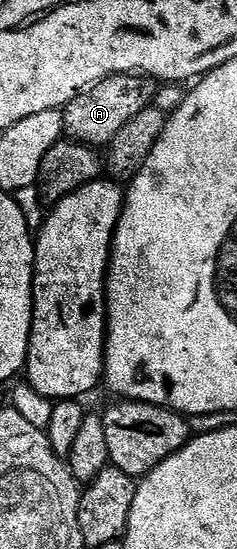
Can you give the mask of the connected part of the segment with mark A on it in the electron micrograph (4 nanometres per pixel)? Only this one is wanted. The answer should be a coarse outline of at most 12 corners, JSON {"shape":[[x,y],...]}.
{"shape":[[140,73],[89,84],[69,102],[67,135],[98,149],[153,102]]}

